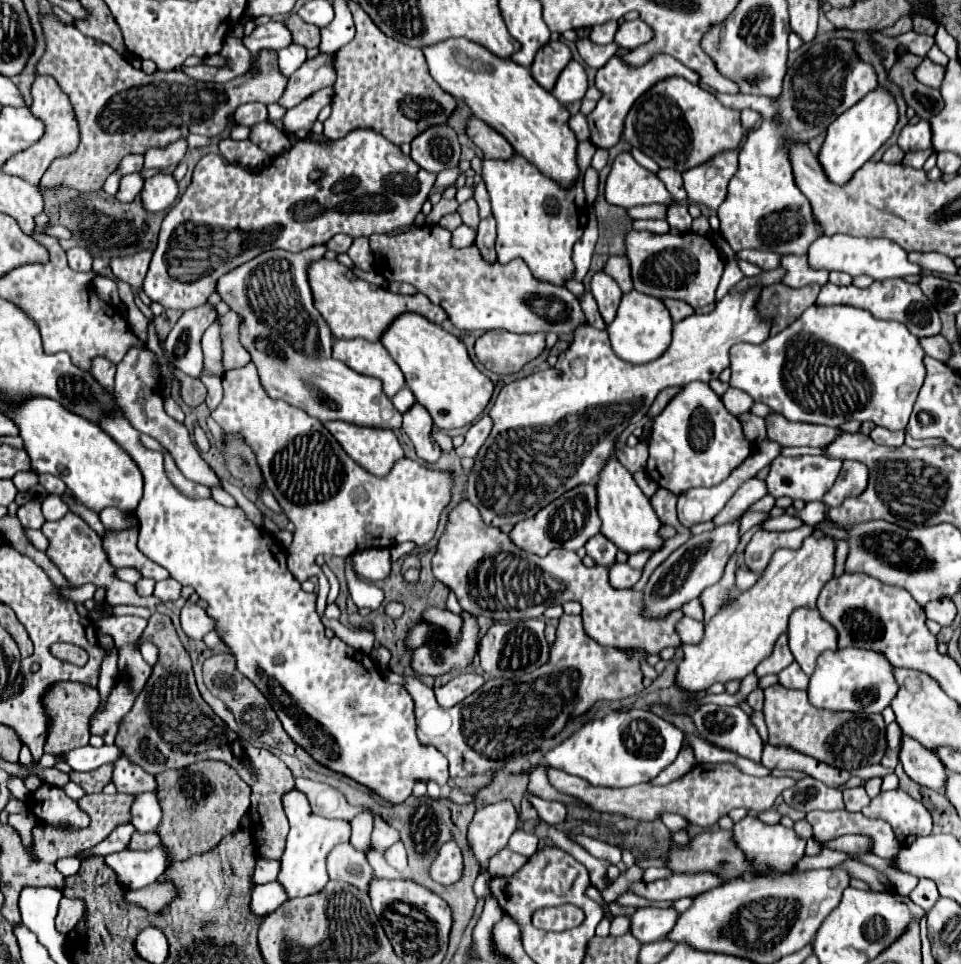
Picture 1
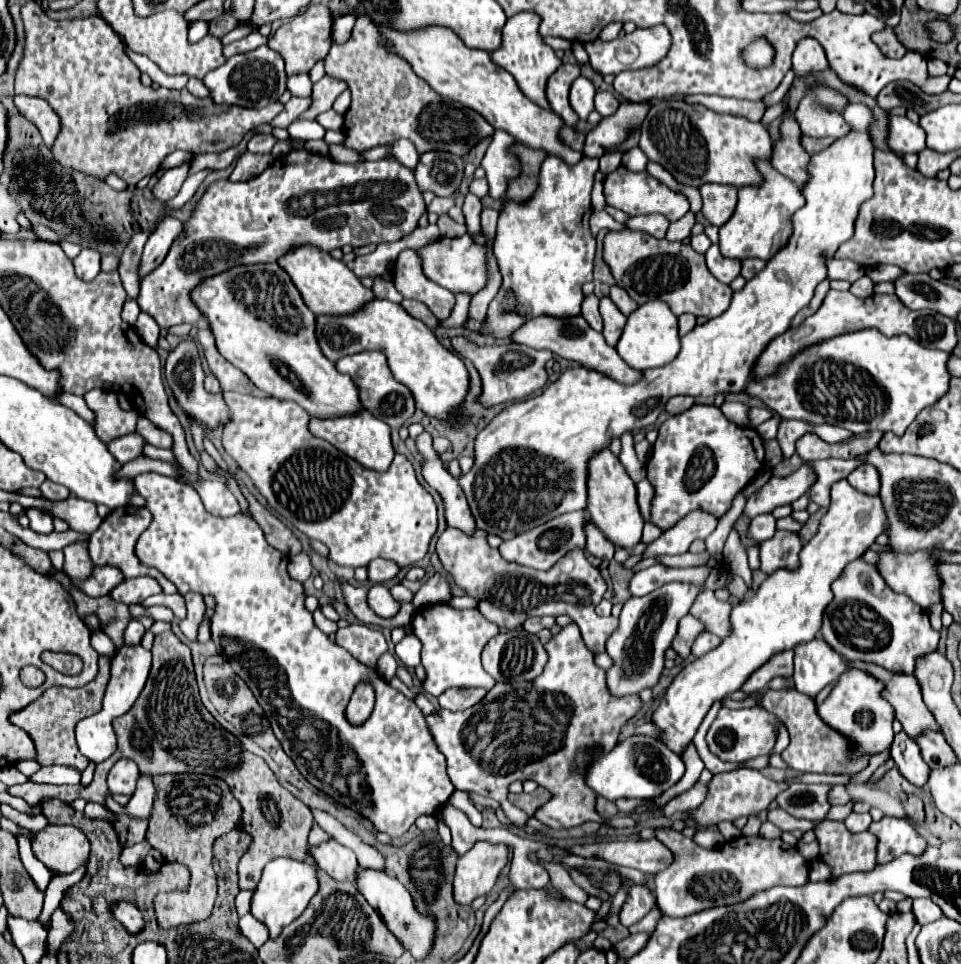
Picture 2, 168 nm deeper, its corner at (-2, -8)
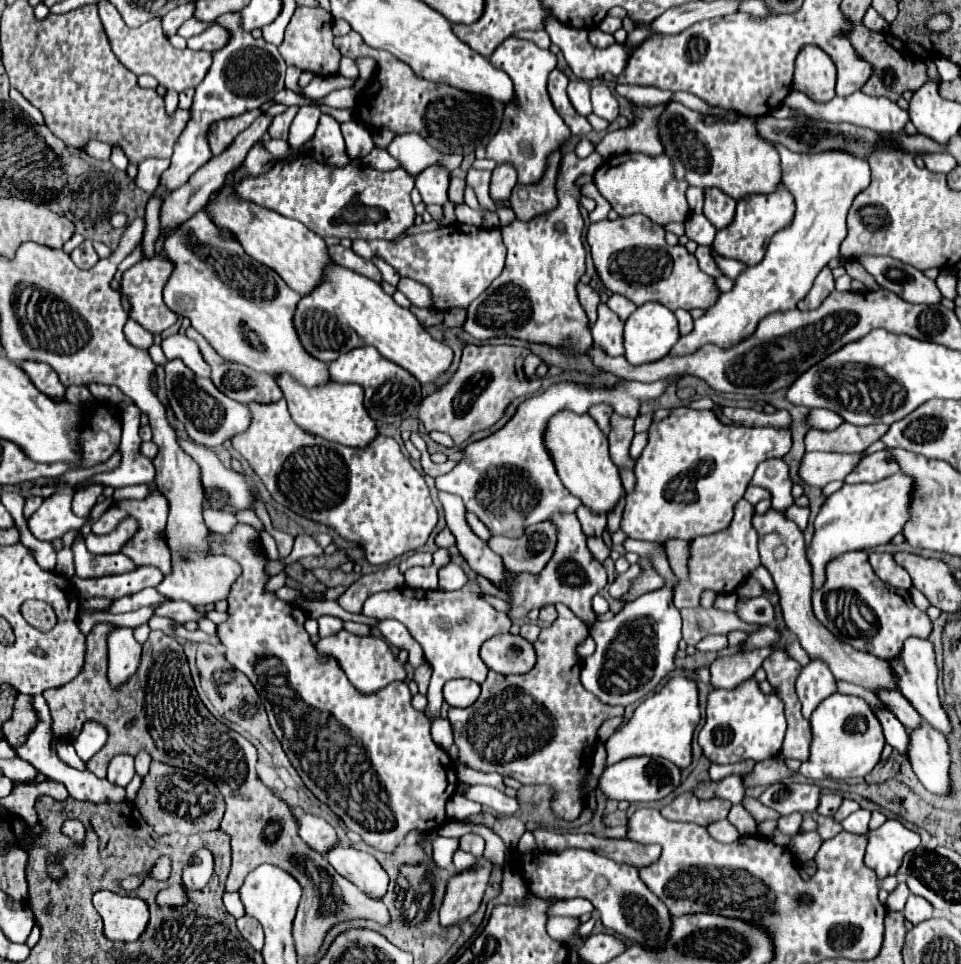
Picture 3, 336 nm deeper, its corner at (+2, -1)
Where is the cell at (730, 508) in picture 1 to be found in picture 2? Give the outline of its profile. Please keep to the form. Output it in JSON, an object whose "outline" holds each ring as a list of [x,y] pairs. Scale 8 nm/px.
{"outline":[[[802,464],[794,474],[786,478],[770,478],[756,494],[752,494],[746,502],[744,512],[748,516],[758,516],[764,512],[772,512],[778,506],[792,504],[796,498],[806,494],[818,480],[816,470],[810,464]]]}

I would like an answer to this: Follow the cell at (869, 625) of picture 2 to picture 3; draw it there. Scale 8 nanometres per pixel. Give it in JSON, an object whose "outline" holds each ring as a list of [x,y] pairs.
{"outline":[[[850,551],[828,563],[826,583],[812,593],[816,619],[840,641],[858,651],[872,653],[882,661],[900,657],[908,637],[928,639],[932,633],[930,617],[920,611],[906,589],[890,587],[872,571],[864,551]]]}

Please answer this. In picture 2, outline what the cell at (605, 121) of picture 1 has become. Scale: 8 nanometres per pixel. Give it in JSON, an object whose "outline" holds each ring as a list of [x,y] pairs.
{"outline":[[[622,102],[618,112],[604,118],[584,142],[584,154],[592,158],[600,158],[608,148],[620,146],[644,120],[648,112],[648,102]]]}

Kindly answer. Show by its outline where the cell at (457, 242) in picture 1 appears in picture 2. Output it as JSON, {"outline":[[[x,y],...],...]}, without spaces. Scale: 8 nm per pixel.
{"outline":[[[464,234],[460,238],[438,238],[438,240],[422,246],[416,252],[422,260],[424,276],[442,288],[448,288],[454,294],[466,292],[466,294],[474,296],[488,284],[486,246],[476,244],[470,238],[470,234]]]}

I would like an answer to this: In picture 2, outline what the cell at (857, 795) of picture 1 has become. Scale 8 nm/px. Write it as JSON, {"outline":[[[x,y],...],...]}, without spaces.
{"outline":[[[850,814],[850,816],[844,820],[844,824],[846,824],[846,828],[848,828],[850,832],[864,832],[864,830],[868,830],[870,822],[872,822],[870,814]]]}

